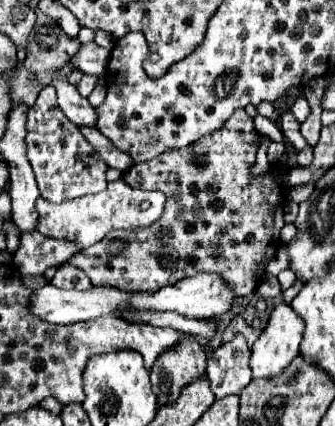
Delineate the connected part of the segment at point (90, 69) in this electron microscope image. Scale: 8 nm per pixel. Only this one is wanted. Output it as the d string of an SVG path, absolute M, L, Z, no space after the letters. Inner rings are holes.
M90 42L80 48L80 52L76 54L76 60L72 60L72 66L80 68L86 74L102 76L102 74L106 74L108 56L110 56L110 50L100 48L96 42Z

